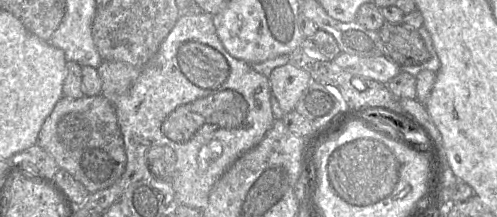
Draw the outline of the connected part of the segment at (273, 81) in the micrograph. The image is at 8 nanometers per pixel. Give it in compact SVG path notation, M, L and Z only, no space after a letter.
M290 63L274 68L268 80L271 96L277 99L284 114L295 110L301 95L312 81L306 71Z

